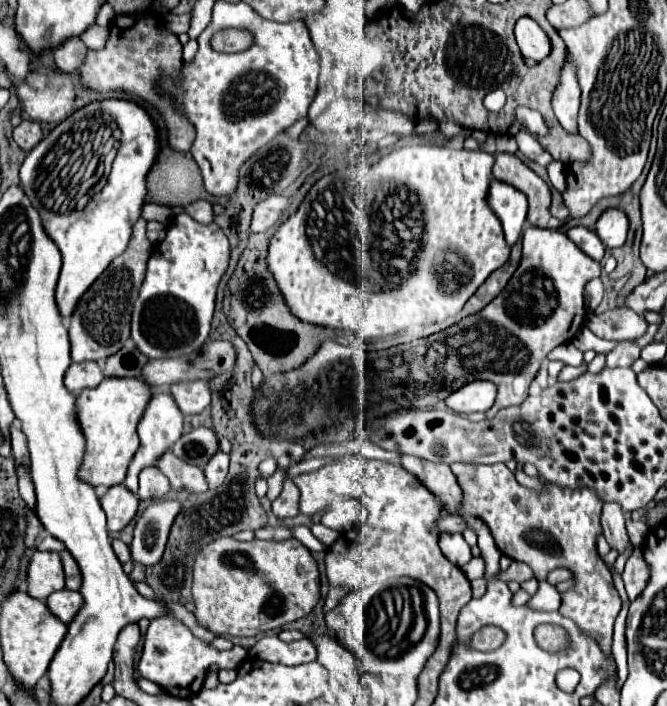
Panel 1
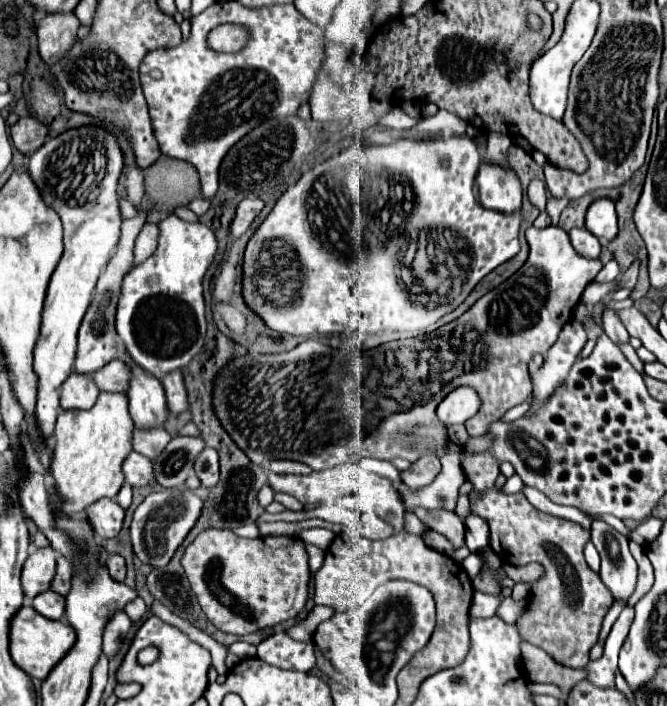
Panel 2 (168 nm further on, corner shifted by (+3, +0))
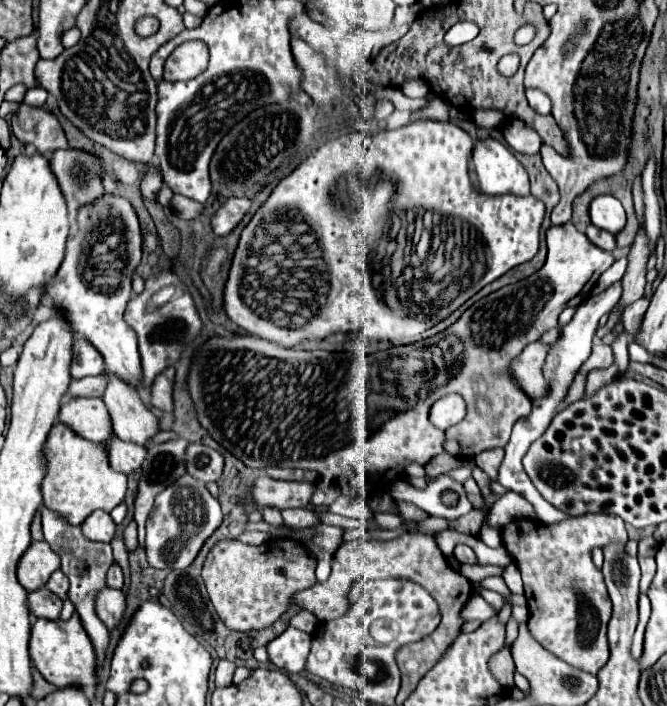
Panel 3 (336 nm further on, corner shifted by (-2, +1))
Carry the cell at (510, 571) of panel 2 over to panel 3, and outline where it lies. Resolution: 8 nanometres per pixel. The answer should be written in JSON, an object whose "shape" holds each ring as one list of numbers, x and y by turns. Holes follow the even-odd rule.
{"shape":[[462,565,460,567,460,573,462,575,466,575,470,581,474,581,474,583,478,583,478,581,482,581,482,579,486,579,486,577,490,577,490,575,502,575,504,573,504,567,492,567,492,565]]}

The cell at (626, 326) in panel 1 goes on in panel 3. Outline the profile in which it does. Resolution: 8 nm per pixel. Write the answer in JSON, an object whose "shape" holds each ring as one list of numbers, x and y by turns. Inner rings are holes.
{"shape":[[638,299,636,303,632,303,630,307,624,309,624,315,622,315,622,325,624,329,630,333,630,335,638,335,640,333,640,325,642,325,642,319,644,319,644,313,648,309,648,299]]}

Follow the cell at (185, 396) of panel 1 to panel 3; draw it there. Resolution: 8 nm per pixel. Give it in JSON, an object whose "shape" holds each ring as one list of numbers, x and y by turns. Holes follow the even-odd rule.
{"shape":[[168,367,152,383,152,405,162,411,174,411,174,401,172,401,174,375,176,375,176,369]]}

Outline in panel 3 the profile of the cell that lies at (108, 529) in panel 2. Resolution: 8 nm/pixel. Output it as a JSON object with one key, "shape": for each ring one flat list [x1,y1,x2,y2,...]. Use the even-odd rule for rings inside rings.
{"shape":[[98,509,98,511,94,511,92,515,86,517,86,521,82,523,82,531,92,541,106,541,106,543,110,543,114,533,116,533,116,523,112,521,110,513]]}

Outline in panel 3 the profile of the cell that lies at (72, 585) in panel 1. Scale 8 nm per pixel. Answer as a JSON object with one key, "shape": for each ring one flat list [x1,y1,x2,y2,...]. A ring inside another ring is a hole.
{"shape":[[58,569,58,571,52,573,52,577,48,579,46,587,52,593,56,593,60,599,66,599,68,597,68,577,62,573,62,569]]}

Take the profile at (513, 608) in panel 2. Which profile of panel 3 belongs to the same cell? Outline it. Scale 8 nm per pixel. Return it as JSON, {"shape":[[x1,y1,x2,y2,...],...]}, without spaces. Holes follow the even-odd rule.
{"shape":[[474,595,472,601,466,603,466,609,462,611,462,615,464,615,466,621,472,621,472,619,486,621,486,619,490,619,490,617,496,615,496,609,490,603,486,603,480,595]]}

